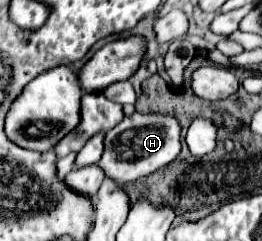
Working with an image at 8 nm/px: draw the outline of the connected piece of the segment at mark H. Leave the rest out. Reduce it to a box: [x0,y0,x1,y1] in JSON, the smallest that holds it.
[98,113,180,185]

